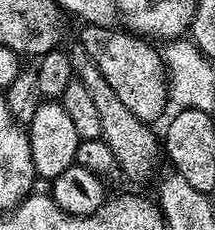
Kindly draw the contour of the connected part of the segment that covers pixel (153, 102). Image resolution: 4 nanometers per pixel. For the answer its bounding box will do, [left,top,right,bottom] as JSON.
[80,24,168,123]

